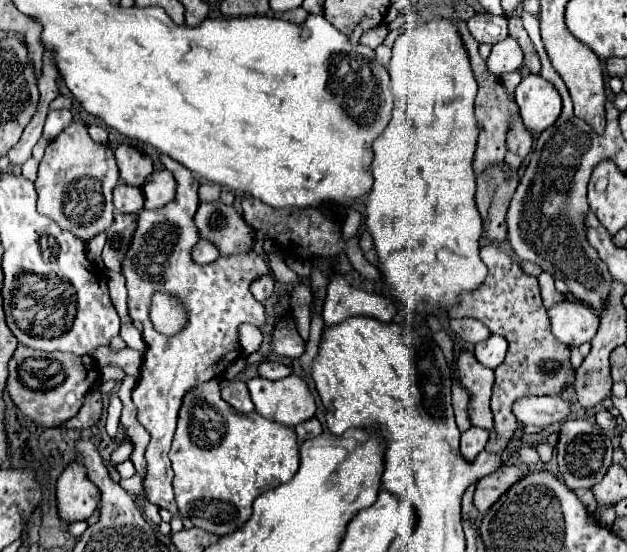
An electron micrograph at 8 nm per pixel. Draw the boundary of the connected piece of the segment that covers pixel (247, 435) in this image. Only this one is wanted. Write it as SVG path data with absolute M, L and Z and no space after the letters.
M210 379L190 391L182 403L176 435L170 449L170 461L174 469L174 493L182 517L188 517L196 527L208 533L228 535L238 531L252 515L252 501L266 489L274 489L294 477L298 471L298 439L296 431L278 425L276 421L264 419L258 413L254 417L234 411L220 397L218 379Z

